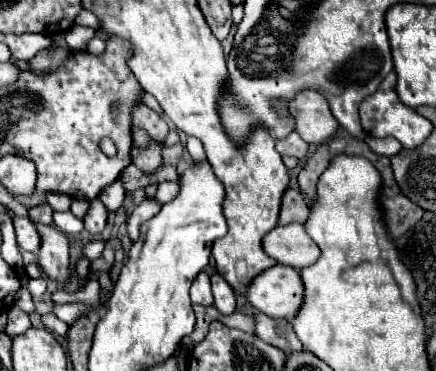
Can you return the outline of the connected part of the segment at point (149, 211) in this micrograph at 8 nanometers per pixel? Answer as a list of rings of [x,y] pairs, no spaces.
[[[144,199],[136,209],[134,209],[134,213],[128,217],[128,221],[126,221],[126,229],[128,229],[128,237],[132,239],[132,241],[136,241],[138,239],[138,227],[144,223],[144,221],[148,221],[150,217],[154,217],[158,211],[160,211],[160,203],[154,203],[152,199]]]

